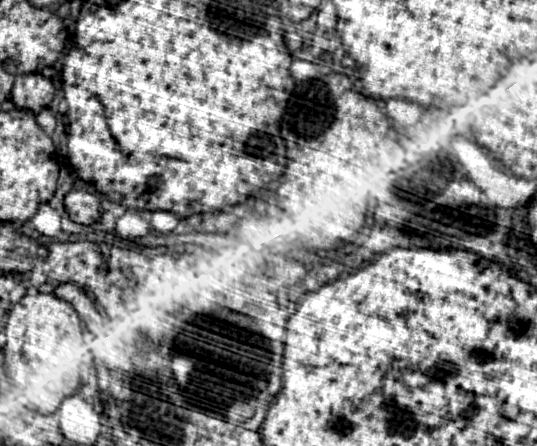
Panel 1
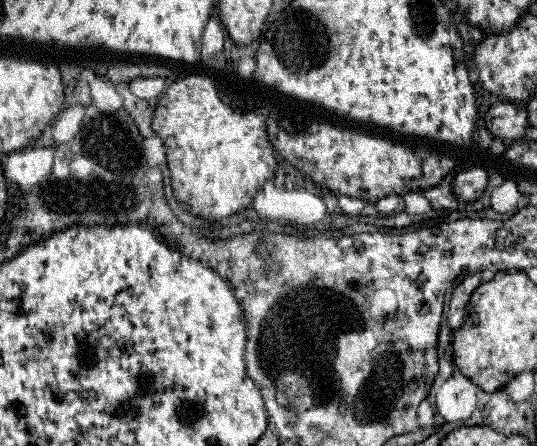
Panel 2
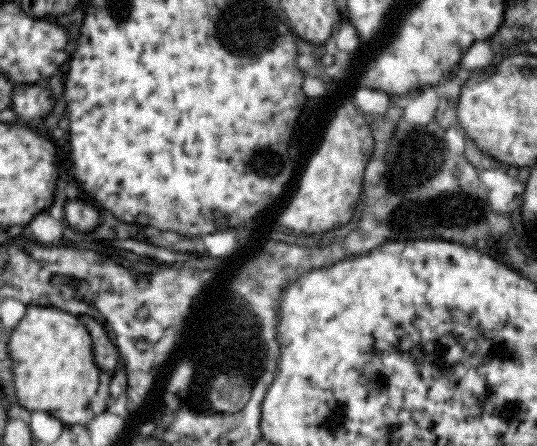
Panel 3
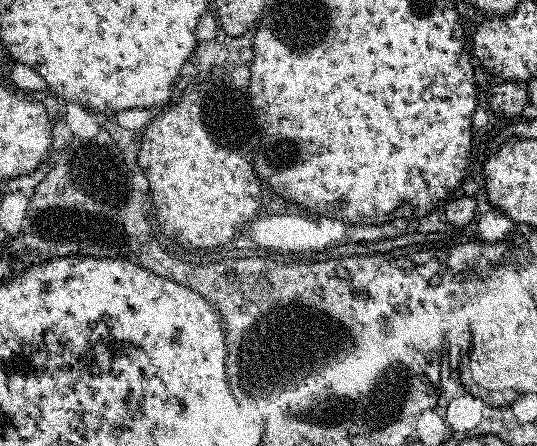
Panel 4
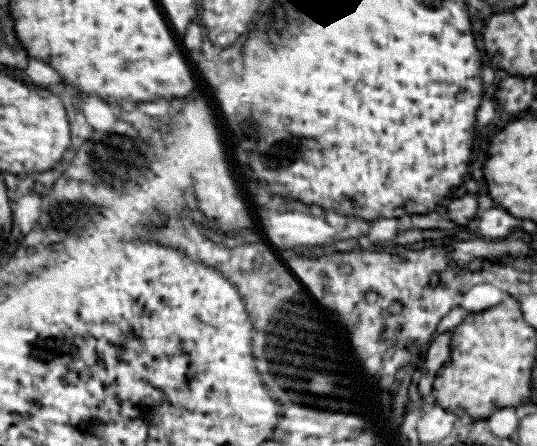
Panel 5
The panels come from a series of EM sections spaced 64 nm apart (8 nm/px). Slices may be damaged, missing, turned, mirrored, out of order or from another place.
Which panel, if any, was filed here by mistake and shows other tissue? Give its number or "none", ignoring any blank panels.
none

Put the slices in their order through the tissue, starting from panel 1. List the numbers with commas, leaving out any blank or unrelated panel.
1, 2, 3, 4, 5

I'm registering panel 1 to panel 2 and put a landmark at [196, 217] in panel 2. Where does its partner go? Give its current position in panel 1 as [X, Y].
[339, 246]

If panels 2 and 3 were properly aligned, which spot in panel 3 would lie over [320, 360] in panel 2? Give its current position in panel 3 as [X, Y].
[198, 362]

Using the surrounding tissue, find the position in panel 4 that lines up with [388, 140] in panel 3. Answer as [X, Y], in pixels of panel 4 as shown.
[122, 155]

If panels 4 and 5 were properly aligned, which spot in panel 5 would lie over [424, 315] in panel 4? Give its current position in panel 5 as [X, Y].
[423, 310]

